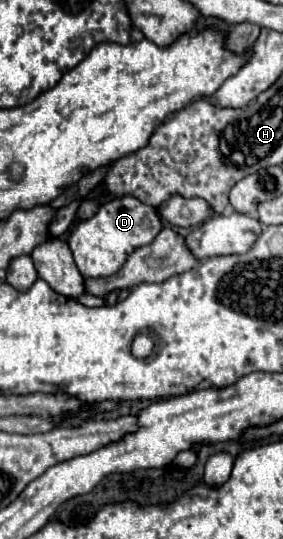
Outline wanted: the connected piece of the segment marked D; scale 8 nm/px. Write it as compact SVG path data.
M121 196L101 204L91 218L75 224L67 244L73 252L79 272L85 278L101 278L115 274L135 248L149 244L159 232L161 218L153 206L147 206L133 196Z

